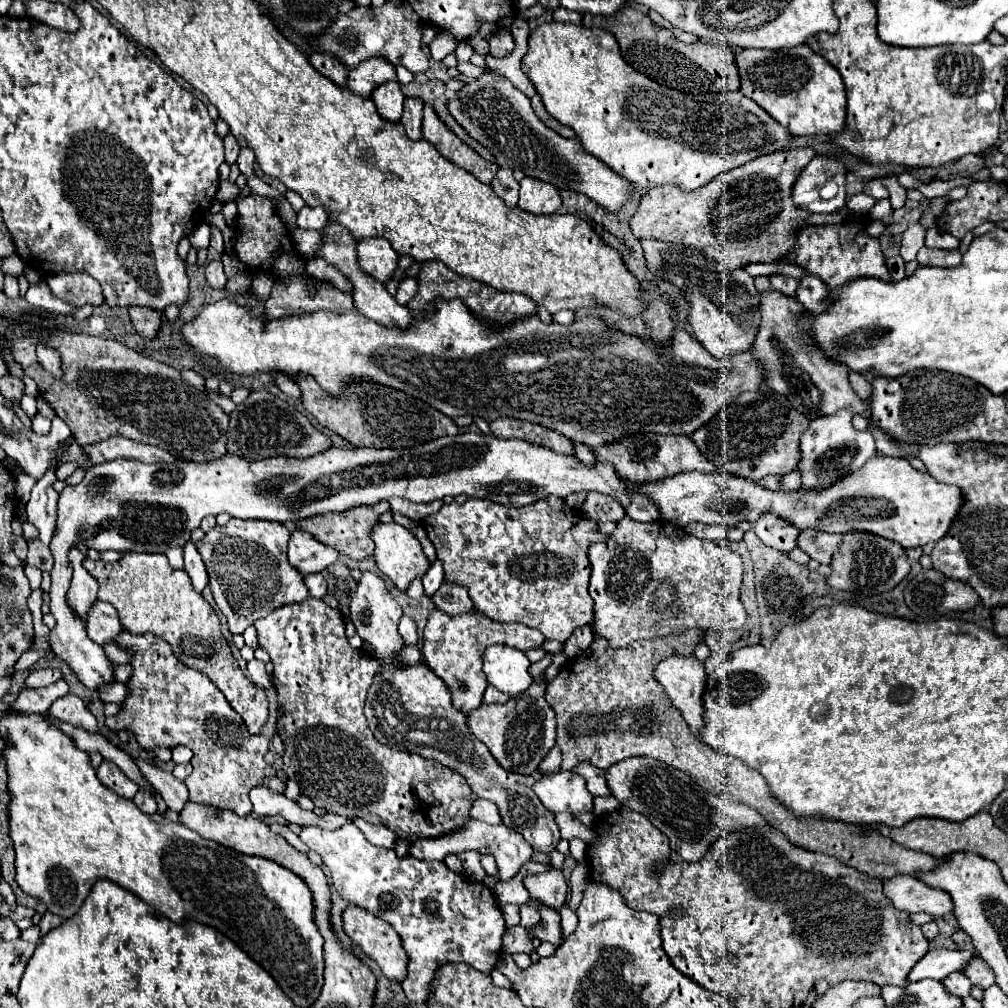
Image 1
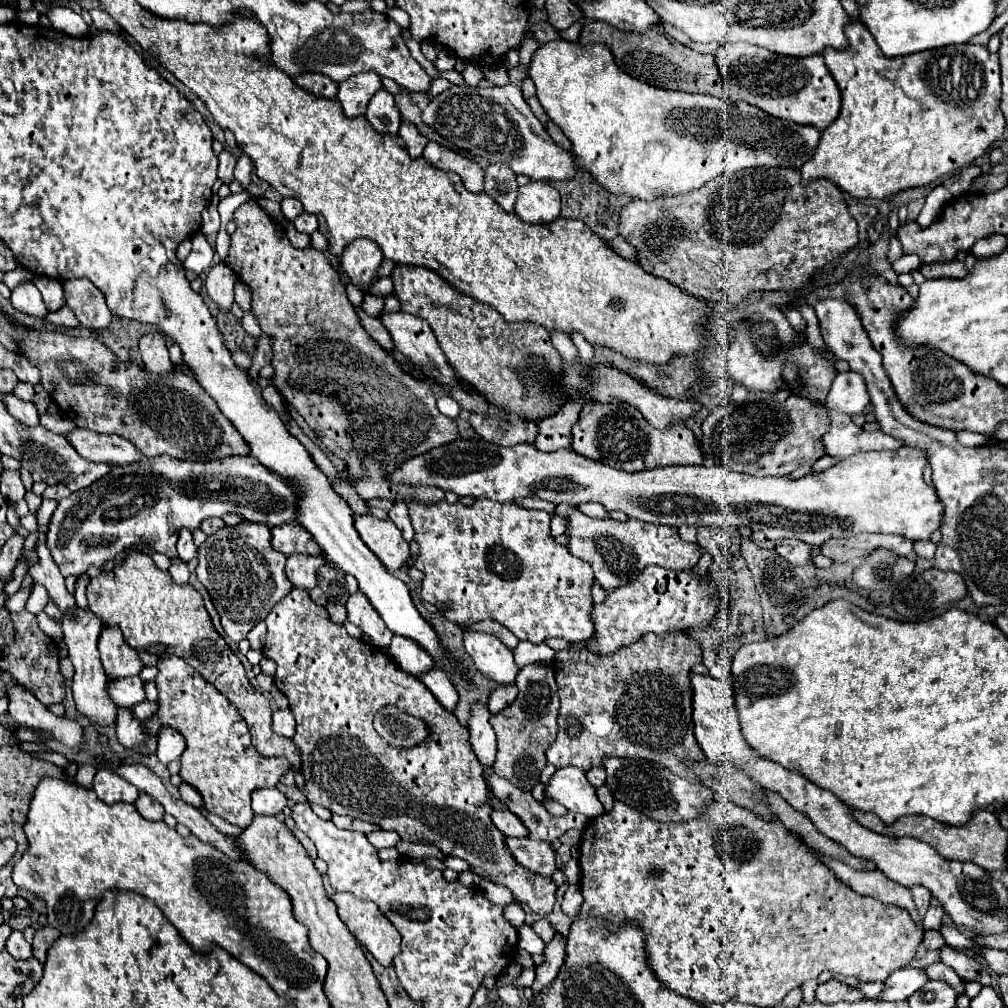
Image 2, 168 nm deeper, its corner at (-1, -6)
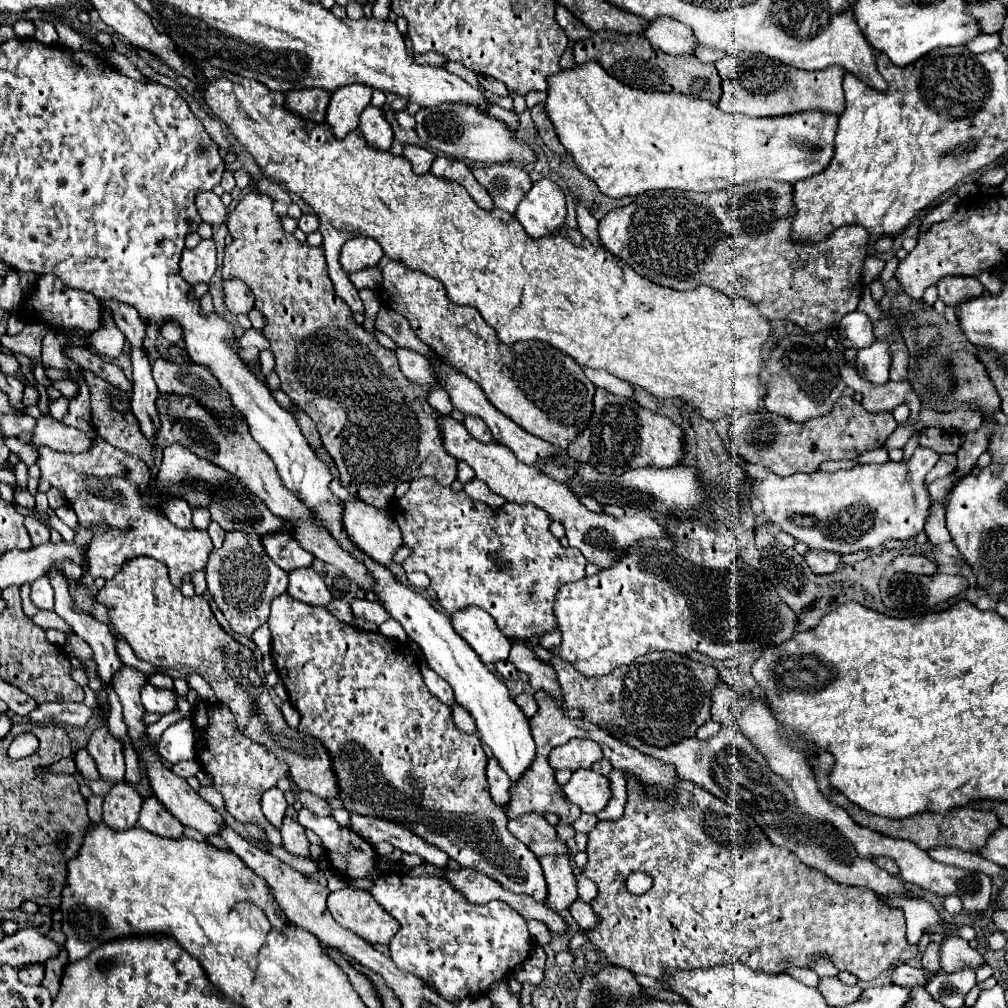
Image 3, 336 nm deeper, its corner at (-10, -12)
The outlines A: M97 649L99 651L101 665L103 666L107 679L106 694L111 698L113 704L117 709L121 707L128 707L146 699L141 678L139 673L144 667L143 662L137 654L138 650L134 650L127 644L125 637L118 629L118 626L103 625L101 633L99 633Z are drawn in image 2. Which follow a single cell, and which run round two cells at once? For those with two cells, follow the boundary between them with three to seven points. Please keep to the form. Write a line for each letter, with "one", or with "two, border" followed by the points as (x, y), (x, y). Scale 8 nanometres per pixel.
A: two, border (137, 675), (122, 676), (108, 679)

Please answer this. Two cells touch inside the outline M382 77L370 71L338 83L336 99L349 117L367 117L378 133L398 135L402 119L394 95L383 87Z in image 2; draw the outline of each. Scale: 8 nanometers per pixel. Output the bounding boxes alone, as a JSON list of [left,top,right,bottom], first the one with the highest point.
[[336,71,383,117],[366,88,402,135]]

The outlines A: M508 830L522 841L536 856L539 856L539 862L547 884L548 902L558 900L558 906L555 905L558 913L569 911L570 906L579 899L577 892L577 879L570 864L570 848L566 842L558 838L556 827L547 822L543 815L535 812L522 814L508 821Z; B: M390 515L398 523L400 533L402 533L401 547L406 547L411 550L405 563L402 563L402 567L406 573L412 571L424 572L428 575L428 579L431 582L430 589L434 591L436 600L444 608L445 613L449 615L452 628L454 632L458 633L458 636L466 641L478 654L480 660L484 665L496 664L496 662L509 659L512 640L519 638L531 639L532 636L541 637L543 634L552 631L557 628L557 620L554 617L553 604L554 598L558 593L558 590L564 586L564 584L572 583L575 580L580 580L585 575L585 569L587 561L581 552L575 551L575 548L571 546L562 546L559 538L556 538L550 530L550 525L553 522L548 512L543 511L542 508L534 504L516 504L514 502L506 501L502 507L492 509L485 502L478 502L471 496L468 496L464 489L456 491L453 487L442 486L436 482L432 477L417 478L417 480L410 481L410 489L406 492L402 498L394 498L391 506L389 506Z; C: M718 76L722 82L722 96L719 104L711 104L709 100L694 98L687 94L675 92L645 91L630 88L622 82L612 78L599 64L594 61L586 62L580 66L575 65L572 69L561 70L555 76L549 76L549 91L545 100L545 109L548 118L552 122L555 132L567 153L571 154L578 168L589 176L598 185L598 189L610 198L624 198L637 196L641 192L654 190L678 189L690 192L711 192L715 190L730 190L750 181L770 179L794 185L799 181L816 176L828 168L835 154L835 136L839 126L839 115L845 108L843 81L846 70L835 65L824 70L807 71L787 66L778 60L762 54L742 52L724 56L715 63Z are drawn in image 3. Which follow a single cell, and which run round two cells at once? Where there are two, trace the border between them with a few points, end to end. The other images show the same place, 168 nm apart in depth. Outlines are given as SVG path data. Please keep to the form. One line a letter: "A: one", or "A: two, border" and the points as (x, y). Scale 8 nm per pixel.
A: two, border (568, 856), (565, 854), (546, 854), (539, 857)
B: two, border (449, 615), (469, 604), (481, 607), (490, 616), (495, 625), (511, 640)
C: two, border (717, 105), (724, 111), (755, 116), (792, 114), (802, 110), (829, 111), (838, 115)

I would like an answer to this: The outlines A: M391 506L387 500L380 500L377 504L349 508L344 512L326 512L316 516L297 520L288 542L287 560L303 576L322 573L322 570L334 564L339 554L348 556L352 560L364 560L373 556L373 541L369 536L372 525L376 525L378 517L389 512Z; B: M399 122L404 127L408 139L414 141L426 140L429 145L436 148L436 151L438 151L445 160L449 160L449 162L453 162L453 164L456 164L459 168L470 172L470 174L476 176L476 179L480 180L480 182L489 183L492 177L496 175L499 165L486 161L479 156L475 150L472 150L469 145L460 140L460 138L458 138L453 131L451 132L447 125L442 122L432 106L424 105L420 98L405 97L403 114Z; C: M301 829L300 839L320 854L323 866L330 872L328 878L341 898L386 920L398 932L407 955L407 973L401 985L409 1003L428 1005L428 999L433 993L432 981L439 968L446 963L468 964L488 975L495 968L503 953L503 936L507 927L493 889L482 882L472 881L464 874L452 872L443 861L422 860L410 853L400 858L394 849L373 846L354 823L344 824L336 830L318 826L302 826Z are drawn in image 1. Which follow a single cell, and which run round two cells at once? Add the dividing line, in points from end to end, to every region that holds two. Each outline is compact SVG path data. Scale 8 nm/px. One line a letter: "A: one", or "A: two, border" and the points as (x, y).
A: two, border (293, 528), (306, 531), (318, 541), (333, 547), (339, 553)
B: two, border (425, 105), (422, 111), (421, 123), (423, 138)
C: one

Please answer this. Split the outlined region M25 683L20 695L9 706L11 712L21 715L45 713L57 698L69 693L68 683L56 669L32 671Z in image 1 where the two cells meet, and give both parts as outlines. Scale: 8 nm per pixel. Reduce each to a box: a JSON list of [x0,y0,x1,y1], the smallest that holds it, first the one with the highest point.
[[25,668,62,689],[9,679,68,715]]

